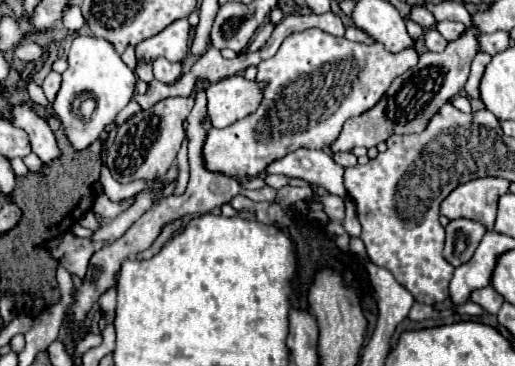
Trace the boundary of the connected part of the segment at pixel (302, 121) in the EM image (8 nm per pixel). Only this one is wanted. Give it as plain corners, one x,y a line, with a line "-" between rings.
318,29
288,35
278,53
258,65
256,81
266,83
258,109
226,129
210,131
202,159
210,171
222,171
222,175
242,181
262,175
268,163
300,147
324,151
336,141
346,119
372,109
390,83
416,63
414,47
390,53
382,43
354,43

